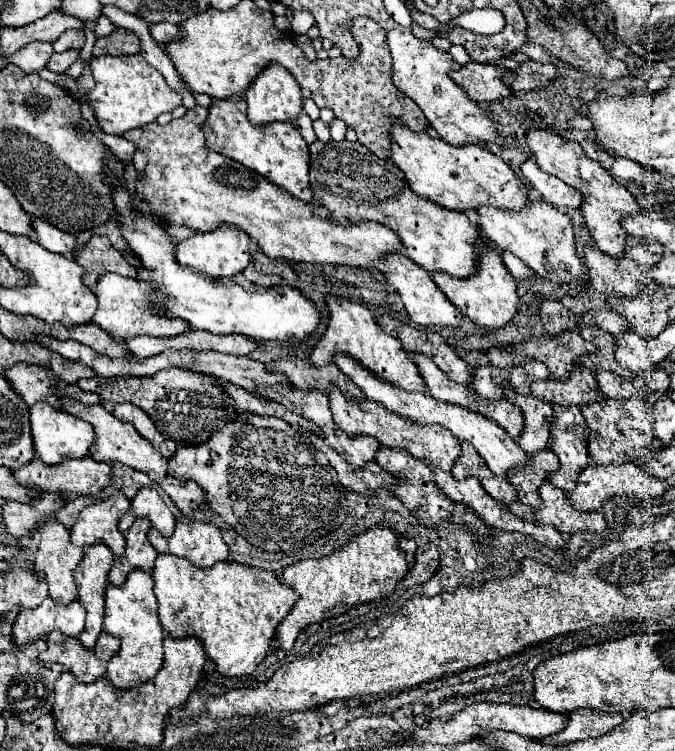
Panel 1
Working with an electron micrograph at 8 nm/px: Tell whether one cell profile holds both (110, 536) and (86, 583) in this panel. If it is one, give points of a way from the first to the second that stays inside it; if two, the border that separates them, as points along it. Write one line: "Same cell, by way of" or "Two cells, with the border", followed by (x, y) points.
Two cells, with the border (83, 549), (86, 549), (89, 546), (102, 544), (110, 550), (110, 553), (114, 554), (114, 557)

